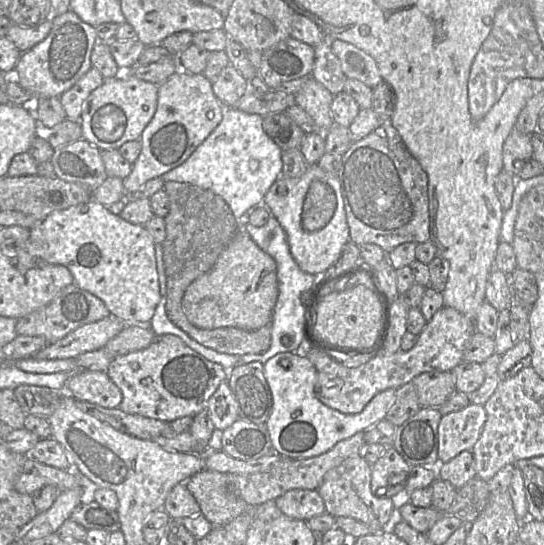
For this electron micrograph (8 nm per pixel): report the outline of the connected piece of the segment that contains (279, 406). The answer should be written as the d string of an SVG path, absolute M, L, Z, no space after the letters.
M295 352L276 354L263 364L263 373L273 399L272 411L265 425L274 451L292 459L318 456L330 450L339 441L364 432L384 420L396 400L396 389L389 388L377 393L359 413L345 414L335 410L316 396L318 373L313 363Z

